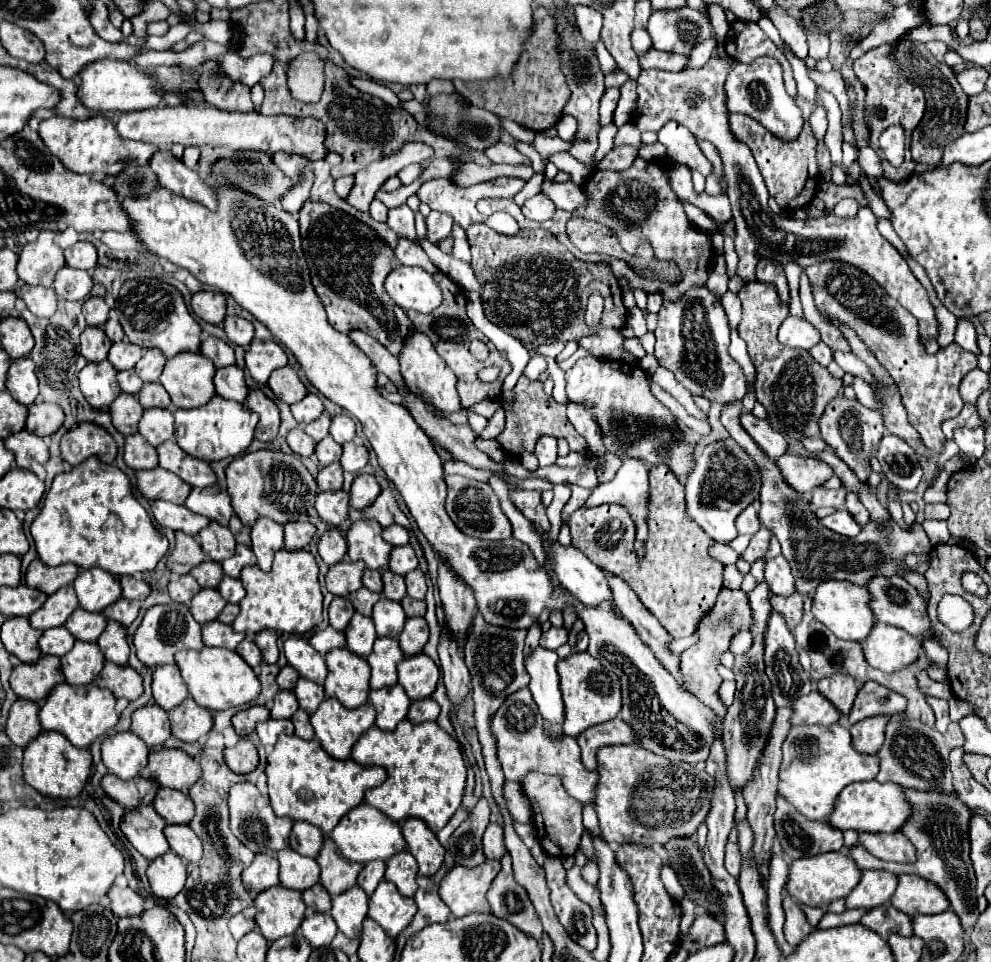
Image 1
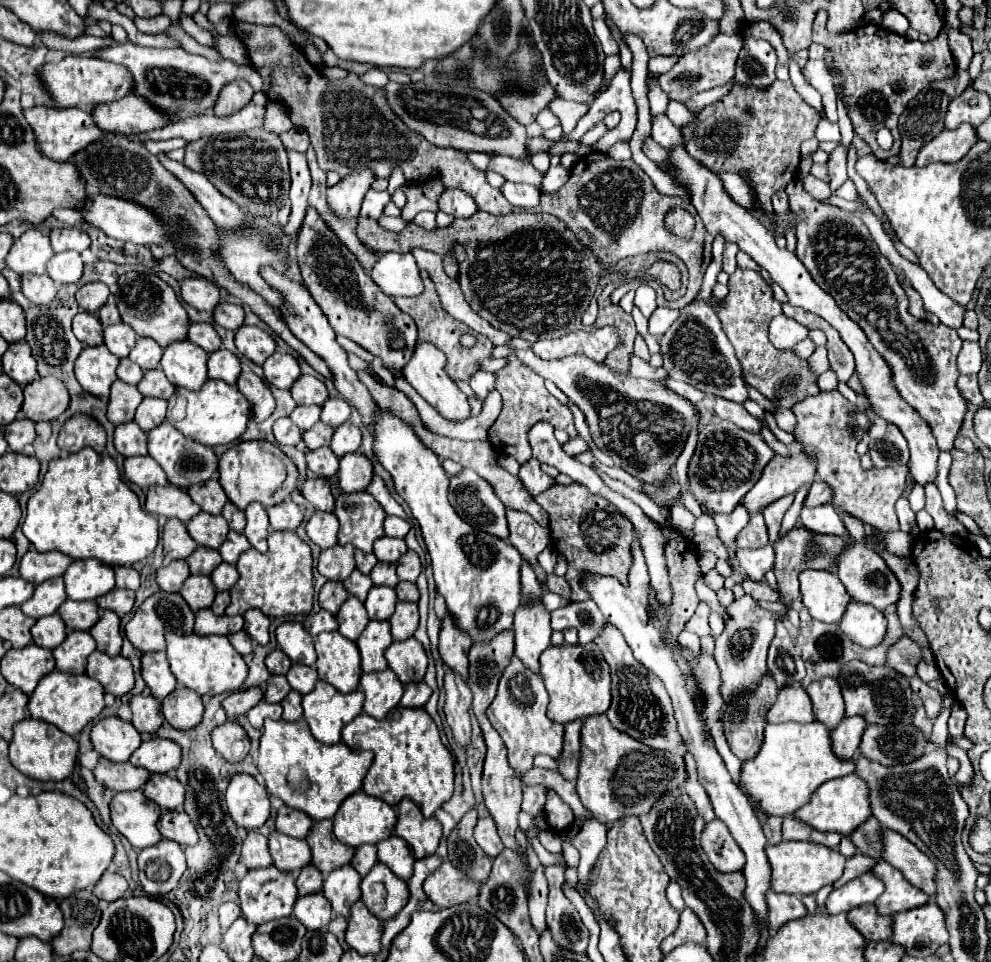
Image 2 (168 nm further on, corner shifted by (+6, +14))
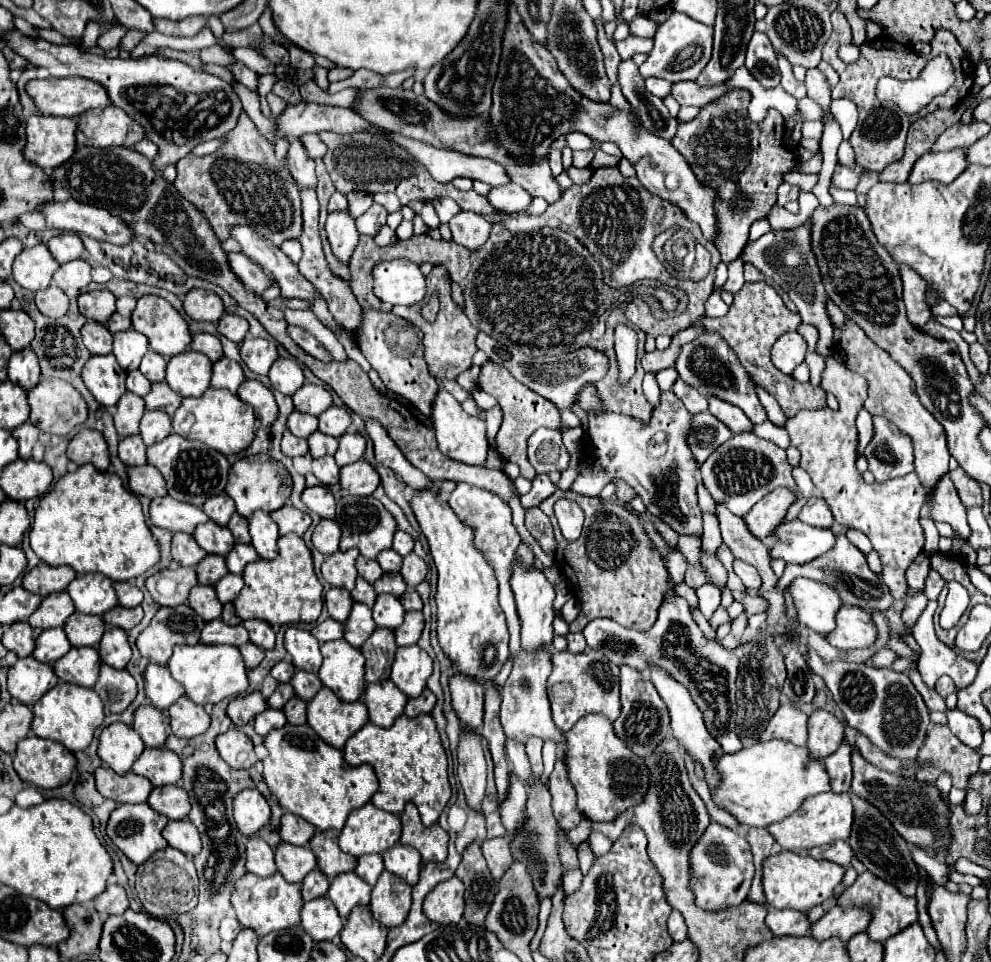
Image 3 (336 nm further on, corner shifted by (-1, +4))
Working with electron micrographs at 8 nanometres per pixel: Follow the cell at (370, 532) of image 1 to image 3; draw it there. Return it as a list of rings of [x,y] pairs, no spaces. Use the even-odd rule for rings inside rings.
[[[343,495],[337,503],[337,517],[335,521],[341,527],[341,551],[357,547],[363,557],[375,559],[383,549],[391,549],[393,533],[397,529],[397,523],[393,515],[379,503],[375,497],[353,497],[353,495]]]

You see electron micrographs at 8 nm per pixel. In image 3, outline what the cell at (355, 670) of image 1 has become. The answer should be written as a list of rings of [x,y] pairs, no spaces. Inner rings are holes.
[[[345,639],[327,641],[321,645],[323,665],[319,669],[319,679],[323,685],[331,687],[339,699],[357,701],[365,691],[365,659],[363,653],[351,647]]]

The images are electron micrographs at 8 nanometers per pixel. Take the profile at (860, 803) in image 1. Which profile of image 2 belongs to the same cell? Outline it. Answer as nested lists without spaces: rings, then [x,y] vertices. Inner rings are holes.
[[[856,773],[832,779],[824,785],[820,785],[814,791],[810,803],[804,805],[802,809],[798,809],[794,813],[794,817],[798,817],[800,821],[808,823],[810,827],[814,827],[818,831],[836,831],[840,835],[850,835],[852,829],[860,827],[864,821],[868,821],[868,817],[872,817],[872,809],[868,803],[868,785],[864,785],[864,781],[860,781],[860,777],[856,777]]]

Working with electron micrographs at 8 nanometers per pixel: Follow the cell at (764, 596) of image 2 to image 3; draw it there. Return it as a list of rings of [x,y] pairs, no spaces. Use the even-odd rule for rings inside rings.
[[[743,595],[739,601],[743,603],[747,617],[751,617],[751,615],[761,613],[761,611],[767,609],[767,601],[763,597],[759,597],[759,595]]]

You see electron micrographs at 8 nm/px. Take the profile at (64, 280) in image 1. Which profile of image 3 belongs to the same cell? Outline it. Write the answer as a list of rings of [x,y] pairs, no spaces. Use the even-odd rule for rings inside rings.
[[[83,259],[69,261],[57,269],[53,283],[59,285],[69,297],[77,297],[91,283],[91,265]]]

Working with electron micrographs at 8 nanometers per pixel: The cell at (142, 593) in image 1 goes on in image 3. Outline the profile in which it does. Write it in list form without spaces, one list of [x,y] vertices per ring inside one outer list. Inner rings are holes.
[[[123,581],[123,583],[113,583],[113,589],[115,589],[115,593],[117,593],[119,605],[123,605],[123,607],[137,607],[137,605],[141,605],[141,601],[143,601],[143,593],[141,593],[135,585],[131,585],[131,583],[127,583],[127,581]]]

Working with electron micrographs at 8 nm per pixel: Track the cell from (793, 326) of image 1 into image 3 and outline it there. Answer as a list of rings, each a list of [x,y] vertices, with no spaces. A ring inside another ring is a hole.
[[[789,331],[789,333],[781,335],[777,339],[777,343],[773,345],[773,349],[771,349],[771,361],[773,361],[773,365],[779,371],[791,375],[791,371],[799,363],[803,363],[805,353],[807,353],[805,339],[797,331]]]

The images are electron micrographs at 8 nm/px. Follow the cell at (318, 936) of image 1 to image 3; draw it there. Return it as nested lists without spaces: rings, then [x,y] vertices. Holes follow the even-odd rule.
[[[317,897],[303,905],[301,927],[315,941],[331,941],[343,929],[343,921],[329,897]]]

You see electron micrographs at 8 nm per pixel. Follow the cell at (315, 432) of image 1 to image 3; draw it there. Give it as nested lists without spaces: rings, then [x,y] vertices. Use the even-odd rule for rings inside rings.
[[[293,411],[293,413],[287,417],[287,429],[289,429],[295,437],[307,439],[313,431],[317,431],[317,417],[307,415],[307,413],[297,413],[297,411]]]

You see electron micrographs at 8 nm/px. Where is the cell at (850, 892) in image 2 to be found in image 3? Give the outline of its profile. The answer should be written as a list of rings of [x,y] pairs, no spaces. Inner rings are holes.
[[[831,907],[819,921],[811,923],[809,935],[825,941],[831,937],[839,937],[849,941],[853,935],[863,933],[869,925],[871,913],[865,907]]]

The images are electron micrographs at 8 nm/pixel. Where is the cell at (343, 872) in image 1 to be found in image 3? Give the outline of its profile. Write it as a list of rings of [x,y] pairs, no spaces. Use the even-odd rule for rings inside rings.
[[[327,829],[327,831],[315,831],[315,835],[309,841],[309,847],[317,857],[317,869],[323,871],[329,879],[347,871],[355,871],[357,867],[357,859],[339,849],[337,837],[339,831]]]

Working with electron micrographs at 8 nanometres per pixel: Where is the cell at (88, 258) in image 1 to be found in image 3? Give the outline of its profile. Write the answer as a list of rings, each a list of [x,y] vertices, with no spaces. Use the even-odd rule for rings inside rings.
[[[63,233],[63,235],[51,237],[51,239],[47,241],[47,247],[49,247],[51,255],[53,255],[61,265],[85,255],[85,247],[83,247],[79,235],[75,235],[75,233]]]

